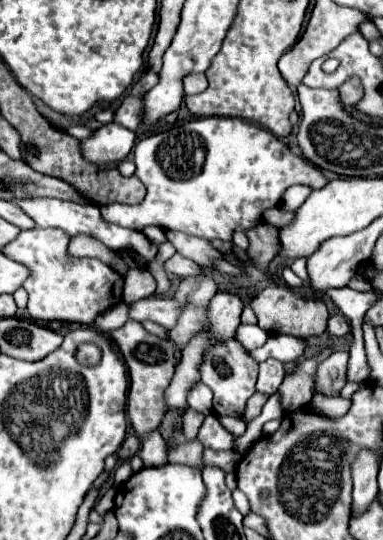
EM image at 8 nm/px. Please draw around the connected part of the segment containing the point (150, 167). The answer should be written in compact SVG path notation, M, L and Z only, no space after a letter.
M207 117L195 119L181 127L173 127L163 133L155 133L151 137L141 139L133 149L137 171L135 175L145 183L147 197L139 205L107 205L101 207L101 217L109 223L139 229L147 225L165 227L173 231L183 231L195 237L203 237L207 241L221 239L231 241L235 231L247 231L261 221L265 209L279 205L281 195L287 187L303 183L313 189L323 187L327 177L321 175L317 167L313 167L302 156L289 151L289 147L279 141L273 133L265 131L259 125L249 121L233 119L233 117Z

